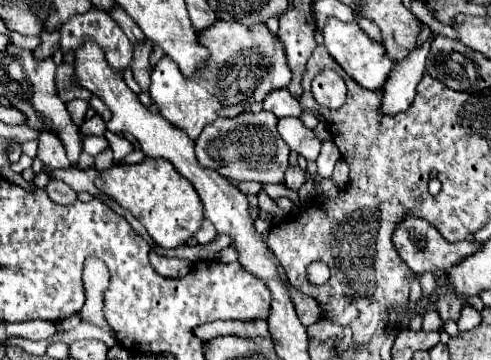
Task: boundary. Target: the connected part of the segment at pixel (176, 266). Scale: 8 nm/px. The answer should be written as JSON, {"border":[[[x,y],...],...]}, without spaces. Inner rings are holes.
{"border":[[[150,251],[150,265],[158,275],[166,279],[182,279],[192,269],[192,263],[186,259],[166,259],[166,257],[156,255],[154,251]]]}

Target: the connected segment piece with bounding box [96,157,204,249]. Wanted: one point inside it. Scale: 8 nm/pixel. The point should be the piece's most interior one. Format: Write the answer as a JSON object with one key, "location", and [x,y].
{"location":[168,206]}

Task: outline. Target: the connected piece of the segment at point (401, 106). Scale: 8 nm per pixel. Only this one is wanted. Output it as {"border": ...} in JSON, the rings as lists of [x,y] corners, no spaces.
{"border":[[[432,33],[418,49],[404,59],[404,63],[396,63],[390,75],[390,87],[384,89],[382,103],[380,103],[380,113],[382,115],[396,115],[402,113],[410,107],[414,95],[416,95],[416,85],[420,83],[424,75],[424,59],[430,51],[430,43],[436,37]]]}

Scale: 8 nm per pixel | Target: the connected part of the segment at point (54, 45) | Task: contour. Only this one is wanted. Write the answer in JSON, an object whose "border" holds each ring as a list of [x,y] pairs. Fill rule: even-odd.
{"border":[[[54,31],[54,33],[42,33],[40,35],[42,43],[40,47],[34,51],[34,57],[36,59],[46,59],[46,57],[52,57],[54,51],[58,49],[58,41],[60,41],[60,33]]]}

